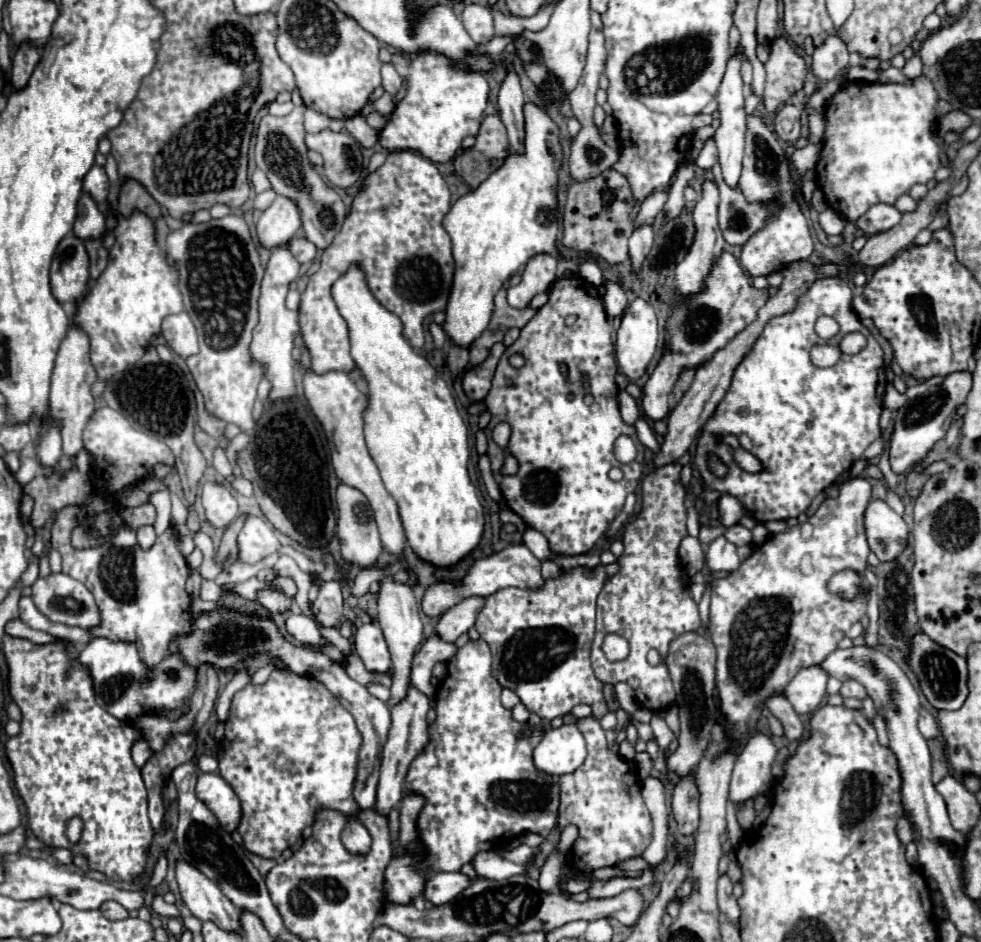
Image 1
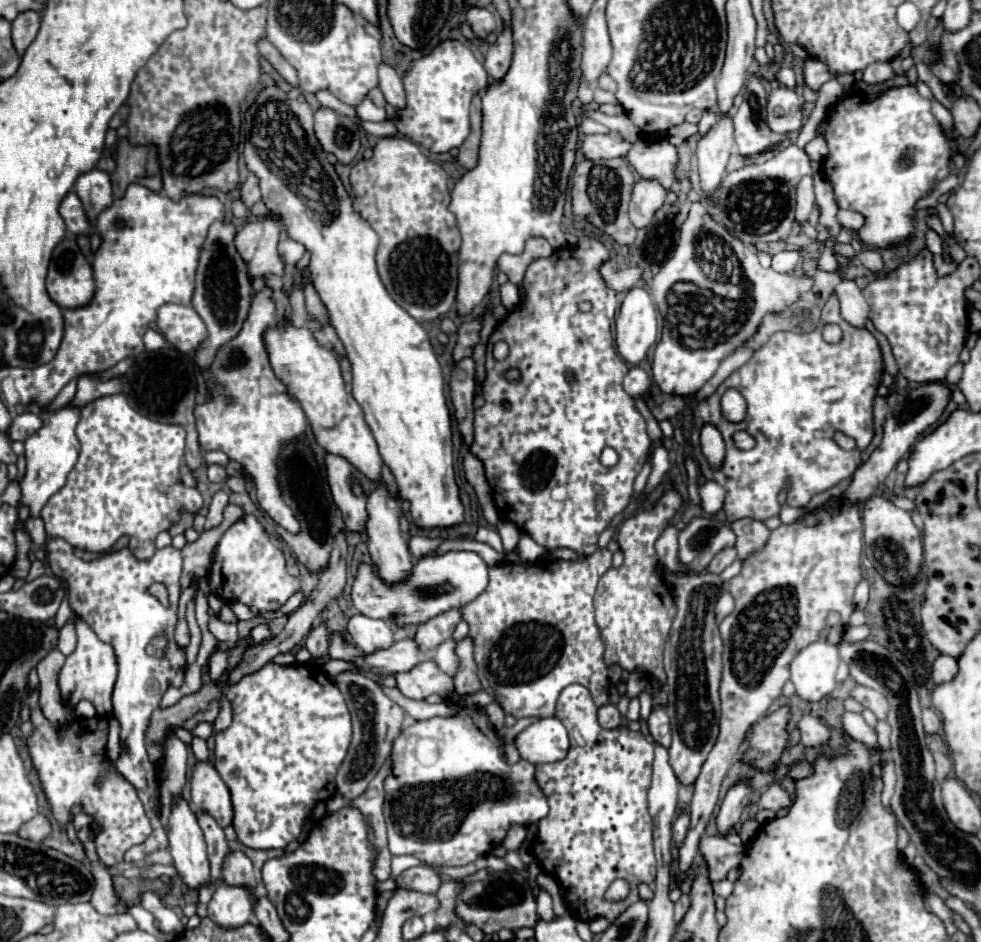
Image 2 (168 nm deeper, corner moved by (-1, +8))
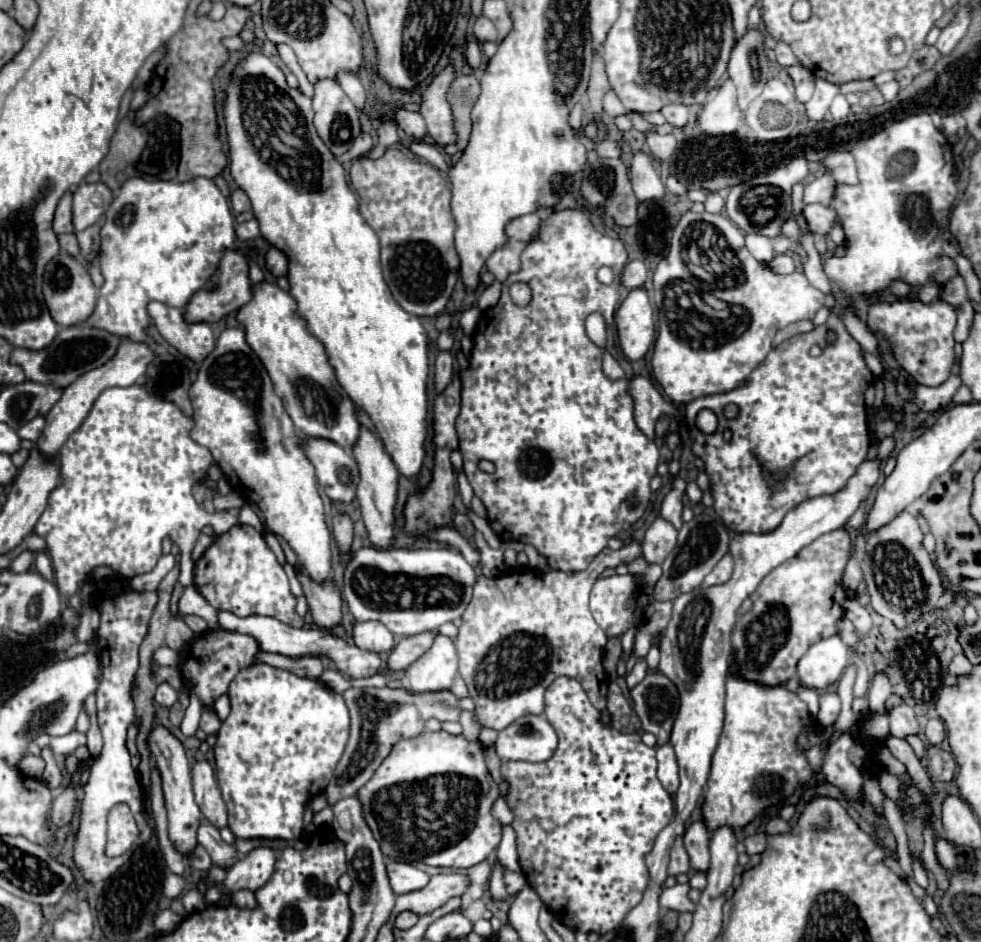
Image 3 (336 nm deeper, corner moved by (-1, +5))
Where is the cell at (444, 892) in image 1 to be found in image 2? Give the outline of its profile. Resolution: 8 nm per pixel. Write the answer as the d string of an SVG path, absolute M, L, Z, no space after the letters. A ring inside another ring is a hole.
M419 866L419 868L409 868L405 872L401 872L395 882L399 884L399 888L405 890L417 890L417 892L425 892L425 894L437 894L441 888L441 878L435 870Z

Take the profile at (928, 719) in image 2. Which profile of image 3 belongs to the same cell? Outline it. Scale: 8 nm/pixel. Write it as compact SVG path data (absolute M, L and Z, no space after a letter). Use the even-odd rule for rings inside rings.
M929 719L927 727L925 727L925 735L931 745L939 747L945 739L945 723L941 719Z

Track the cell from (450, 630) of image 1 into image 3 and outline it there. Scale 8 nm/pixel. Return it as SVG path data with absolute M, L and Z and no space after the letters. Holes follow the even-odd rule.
M419 633L413 637L403 637L387 657L387 669L405 671L413 661L417 661L431 647L433 639L435 633Z

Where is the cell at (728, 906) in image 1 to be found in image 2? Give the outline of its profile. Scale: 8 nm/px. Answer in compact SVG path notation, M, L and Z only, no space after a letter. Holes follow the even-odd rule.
M703 836L701 854L709 864L709 876L713 882L727 878L729 870L735 868L743 858L743 846L733 846L725 836Z

